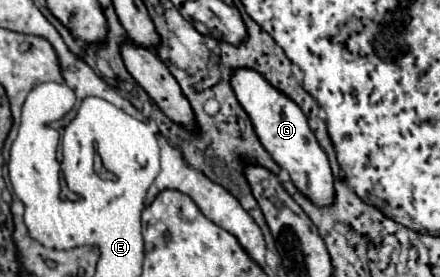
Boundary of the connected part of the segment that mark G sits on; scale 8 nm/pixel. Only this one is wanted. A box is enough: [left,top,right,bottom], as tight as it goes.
[232,70,334,206]

